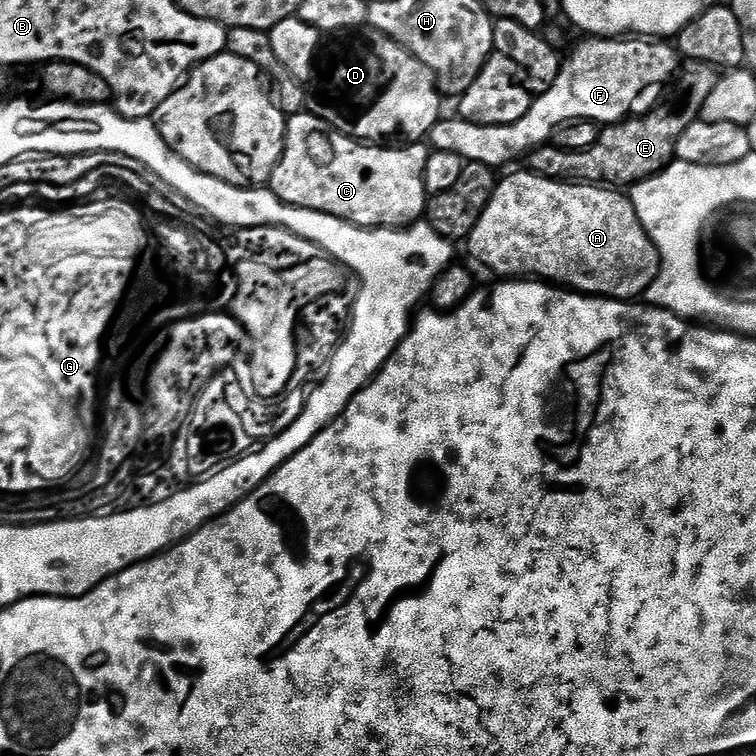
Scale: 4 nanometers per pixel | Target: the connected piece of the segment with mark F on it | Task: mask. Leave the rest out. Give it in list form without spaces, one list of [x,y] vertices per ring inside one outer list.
[[[584,38],[584,41],[561,63],[558,78],[554,78],[554,86],[550,86],[550,90],[546,90],[541,96],[535,97],[530,110],[526,110],[526,114],[518,118],[518,122],[506,126],[481,126],[469,120],[441,118],[429,130],[427,143],[435,151],[458,154],[467,163],[485,164],[490,169],[500,170],[503,164],[508,164],[519,156],[520,159],[527,157],[529,152],[547,145],[554,130],[572,120],[592,120],[598,126],[618,124],[633,111],[632,103],[647,88],[652,88],[663,80],[671,81],[677,75],[682,57],[673,45],[671,48],[668,44],[671,43],[664,38]]]

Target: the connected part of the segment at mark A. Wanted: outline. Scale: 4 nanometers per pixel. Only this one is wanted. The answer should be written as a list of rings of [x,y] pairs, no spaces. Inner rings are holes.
[[[523,170],[516,172],[513,176],[508,176],[499,181],[496,189],[492,192],[490,202],[486,210],[478,218],[478,222],[472,227],[466,241],[468,252],[484,268],[489,268],[492,272],[497,272],[500,278],[535,278],[545,282],[551,282],[564,290],[571,290],[585,296],[602,296],[610,300],[631,301],[633,298],[640,298],[645,295],[650,286],[650,282],[660,272],[660,255],[658,250],[652,245],[652,239],[644,231],[642,222],[638,218],[632,206],[632,201],[623,191],[617,190],[612,186],[601,186],[598,184],[574,184],[563,180],[551,180],[545,176],[539,176],[537,172]]]

